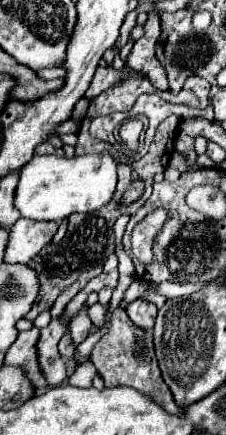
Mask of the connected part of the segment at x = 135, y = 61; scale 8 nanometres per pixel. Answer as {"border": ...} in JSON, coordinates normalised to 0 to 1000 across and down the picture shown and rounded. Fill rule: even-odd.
{"border":[[[659,37],[650,51],[633,55],[633,64],[642,64],[642,78],[597,97],[597,106],[562,133],[562,152],[597,166],[650,170],[659,189],[695,207],[748,207],[730,156],[712,152],[712,143],[686,129],[686,101],[704,87],[704,41]]]}

